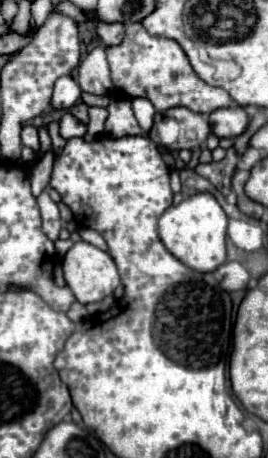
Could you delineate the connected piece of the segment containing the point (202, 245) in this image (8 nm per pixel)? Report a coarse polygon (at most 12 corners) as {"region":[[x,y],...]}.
{"region":[[212,194],[170,206],[166,250],[198,272],[226,260],[228,216]]}

